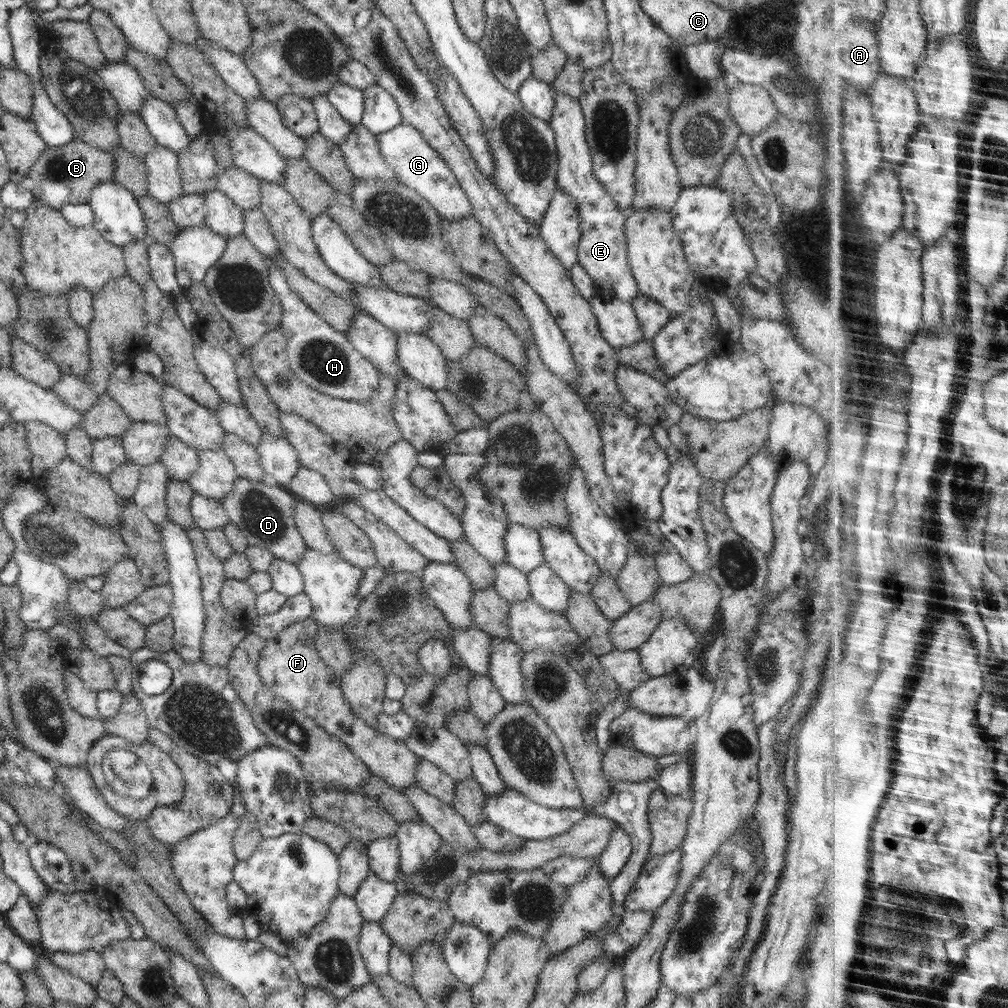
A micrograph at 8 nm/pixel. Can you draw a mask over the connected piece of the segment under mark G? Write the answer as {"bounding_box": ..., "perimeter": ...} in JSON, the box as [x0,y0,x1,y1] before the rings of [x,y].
{"bounding_box":[376,123,472,221],"perimeter":[[[400,123],[388,132],[376,134],[380,152],[386,164],[394,169],[398,180],[412,187],[418,195],[429,202],[444,221],[458,221],[472,214],[470,201],[448,168],[444,159],[424,140],[424,137],[409,124]]]}

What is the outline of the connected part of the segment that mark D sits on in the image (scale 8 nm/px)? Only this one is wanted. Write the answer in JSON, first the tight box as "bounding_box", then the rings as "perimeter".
{"bounding_box":[221,478,307,565],"perimeter":[[[236,478],[232,491],[221,503],[229,516],[229,522],[234,523],[243,531],[249,545],[265,548],[274,556],[296,565],[305,555],[307,546],[298,532],[293,517],[295,501],[296,497],[288,489],[270,481],[260,482]]]}

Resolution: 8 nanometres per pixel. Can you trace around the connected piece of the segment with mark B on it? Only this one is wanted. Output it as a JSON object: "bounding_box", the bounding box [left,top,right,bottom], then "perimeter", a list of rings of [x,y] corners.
{"bounding_box":[27,138,116,211],"perimeter":[[[75,138],[63,147],[47,147],[32,165],[27,177],[34,182],[31,190],[33,199],[61,211],[66,204],[87,203],[95,186],[113,180],[116,165],[112,152],[100,150]]]}

